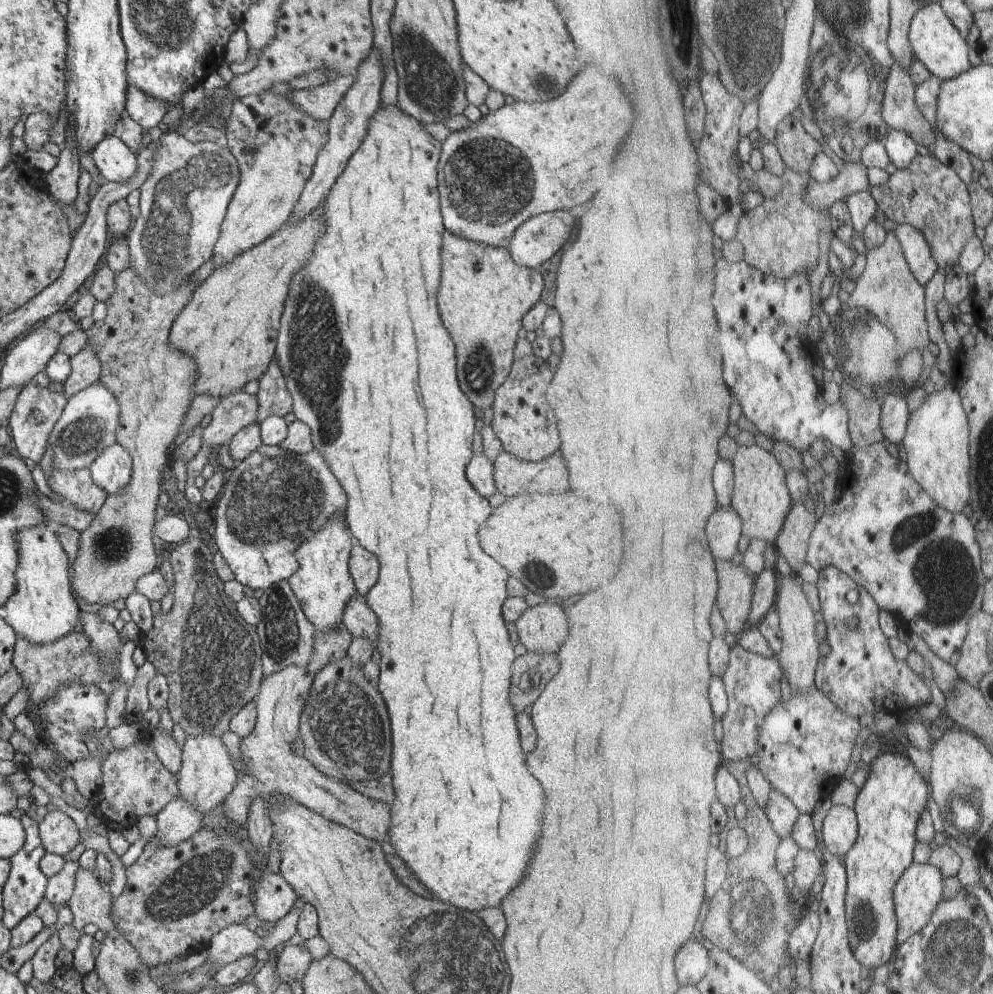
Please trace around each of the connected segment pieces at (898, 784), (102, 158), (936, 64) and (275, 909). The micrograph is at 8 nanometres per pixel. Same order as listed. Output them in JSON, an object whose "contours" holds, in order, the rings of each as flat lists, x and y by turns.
{"contours":[[[906,752,882,753,871,763,869,774,855,806,861,820,860,840,843,860,848,868,847,905,853,947,866,968,876,969,890,962,900,946,897,886,916,863,918,829,935,788]],[[120,134,104,138,91,153,102,181,107,178,109,181,121,183,137,175,140,155,124,144]],[[942,2,923,8,916,15,911,32,917,58,924,61,934,75,942,77,945,81,958,78,974,68,970,56,973,47,968,44,966,37,962,29,950,18]],[[266,867,265,870,257,869,257,900,253,902,254,915,262,922,276,922,290,912,292,906,299,904,299,899,294,889,284,880,278,872,274,873]]]}

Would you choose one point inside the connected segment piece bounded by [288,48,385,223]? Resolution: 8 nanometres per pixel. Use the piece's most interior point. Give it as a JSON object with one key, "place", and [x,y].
{"place":[347,128]}

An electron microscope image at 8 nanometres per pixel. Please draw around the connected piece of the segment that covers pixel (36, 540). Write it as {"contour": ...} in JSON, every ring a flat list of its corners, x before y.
{"contour":[[45,521,20,530,15,536,19,554,15,570,17,588,4,604,6,617,3,619,13,628,16,638,22,637,34,644,53,643,79,624,80,610,70,591,68,555,55,531,56,526]]}

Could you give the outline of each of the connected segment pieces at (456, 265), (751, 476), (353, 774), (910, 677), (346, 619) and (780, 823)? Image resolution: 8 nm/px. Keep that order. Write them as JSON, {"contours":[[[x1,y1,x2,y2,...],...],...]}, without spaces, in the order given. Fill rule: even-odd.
{"contours":[[[450,232,444,234,444,248,442,248,442,286,440,286,440,314,442,314,442,320,444,320,444,326,446,330,452,334,454,338,454,344,458,346,458,382,460,382,460,388,462,392,468,396,470,402,478,408,478,410,488,410,493,408,495,402,495,396,497,390,504,384,504,381,509,377,512,366,516,360,514,359,514,348,516,348,516,340,518,340,518,332,523,327,523,316,541,299,540,295,544,290,544,284,542,284,542,276,538,274,536,269,529,269,526,267,518,266,510,256,509,249,502,247,493,247,492,245,483,245,482,243,475,243,468,239,463,239,459,236,454,236]],[[740,445,734,461,738,479,732,508,745,520,745,534,753,539,764,539,776,544,796,503,788,486,790,470,782,466,776,454,759,445]],[[342,656,342,660,331,660,315,676,300,720,305,758,320,772,353,784,367,779,378,780,390,770,392,744,388,740,390,732,384,698,366,678,362,666,356,665,348,656]],[[836,565,820,570,816,584,820,590,823,615,830,624,831,653,822,659,817,683,830,698,852,716,860,718,881,710,900,717,914,707,932,702,934,690,922,673,918,674,906,659,898,659,892,650,890,636,882,630,880,614,883,606,878,599],[859,618,857,626,852,620]],[[354,595,343,612,343,624,353,638,368,639,372,647,378,642,378,620,374,611]],[[774,790,769,810,775,831,784,838,793,836,802,815,800,807,783,792]]]}

